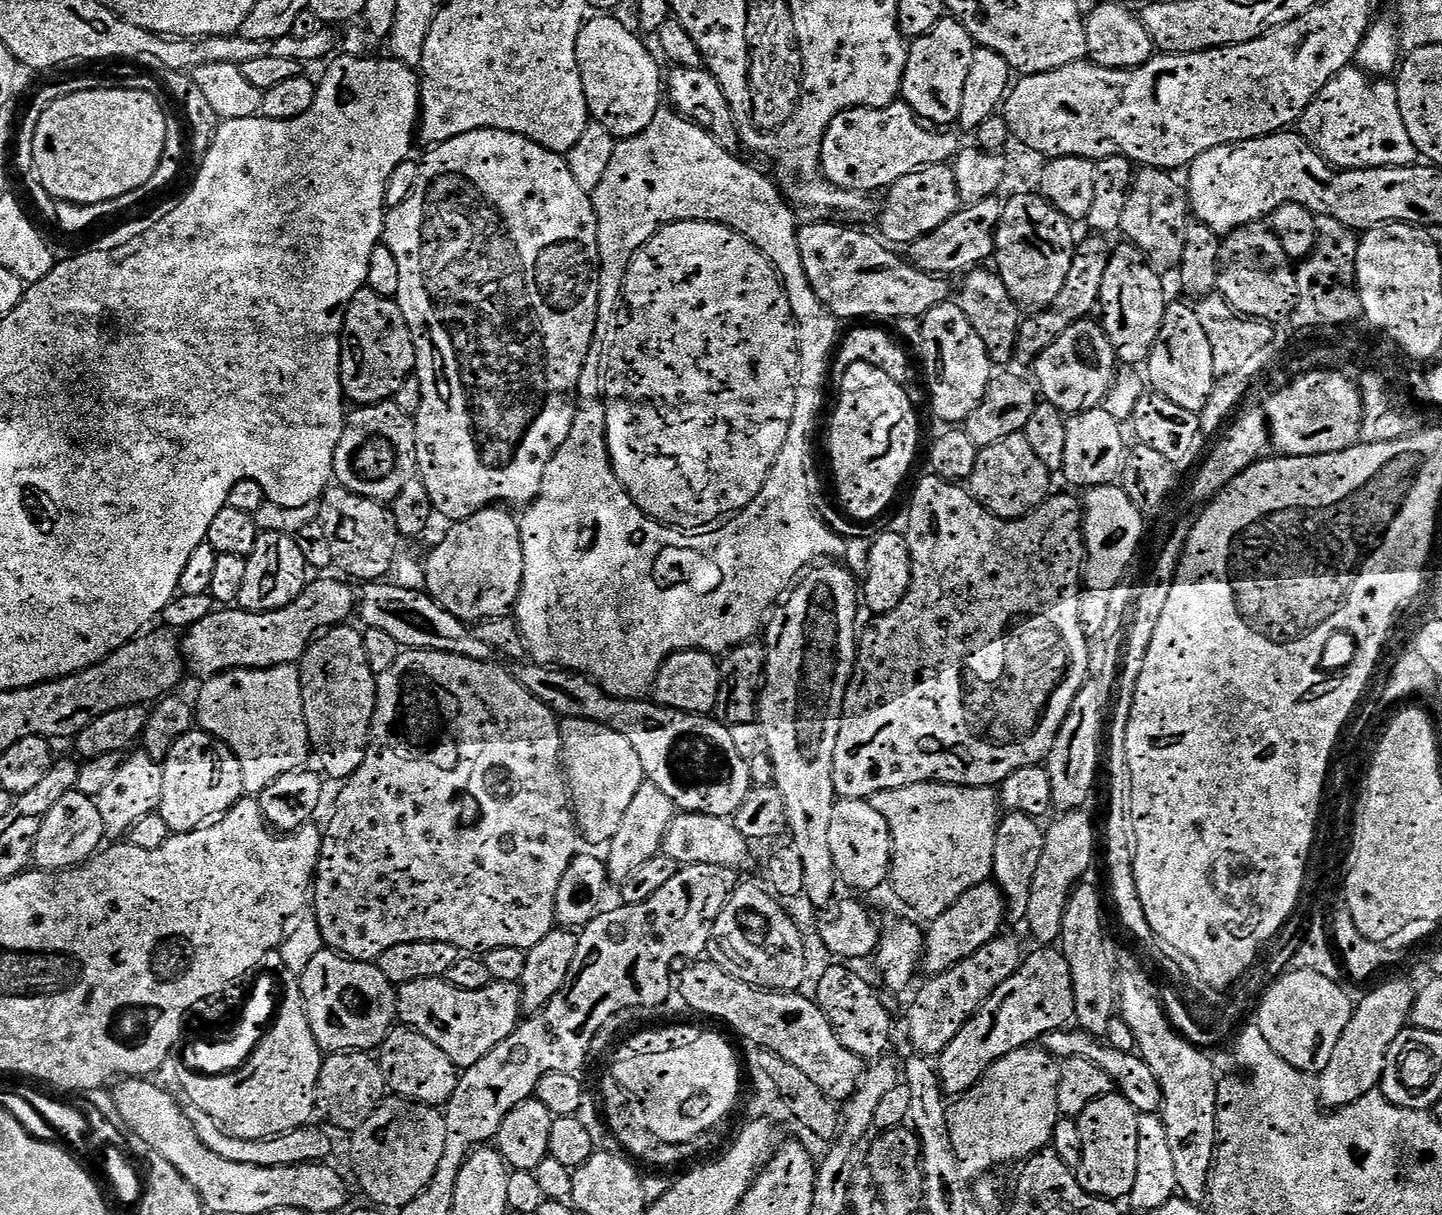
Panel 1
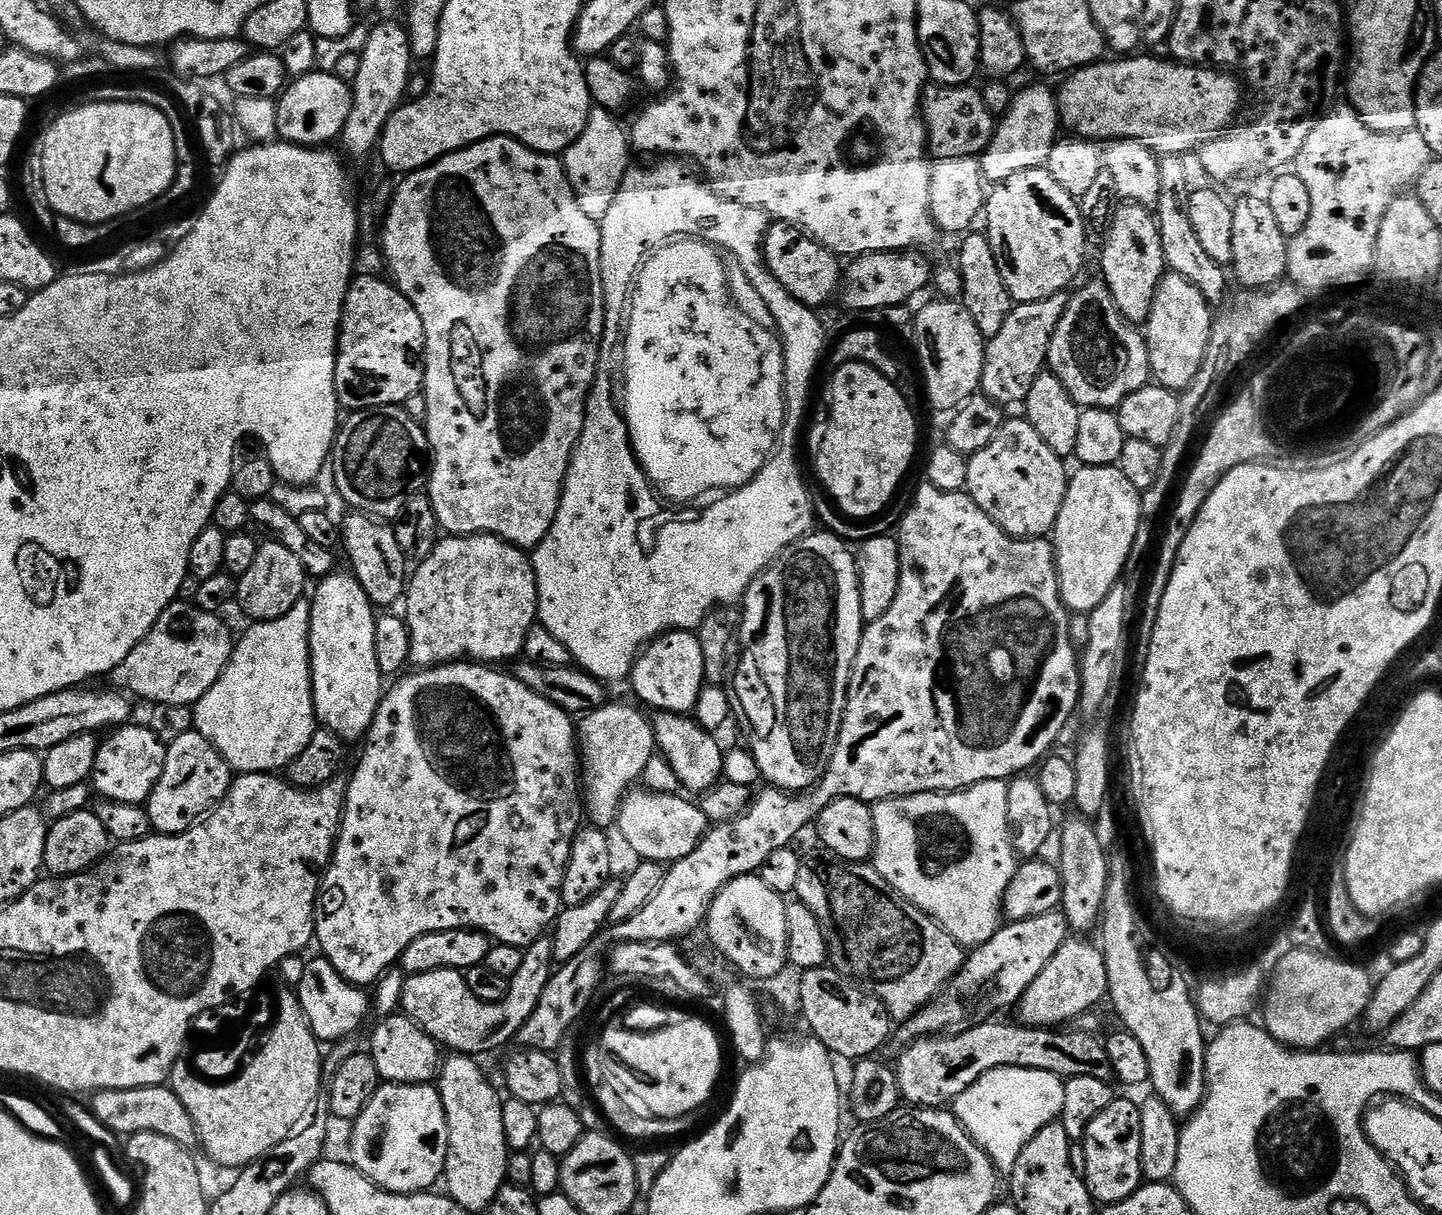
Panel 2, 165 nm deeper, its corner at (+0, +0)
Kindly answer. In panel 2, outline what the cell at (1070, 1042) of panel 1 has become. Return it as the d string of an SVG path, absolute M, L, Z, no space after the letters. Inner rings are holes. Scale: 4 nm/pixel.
M989 1018L981 1023L976 1024L970 1030L966 1030L957 1036L930 1036L922 1040L915 1040L913 1044L907 1045L903 1049L904 1053L897 1058L894 1063L894 1071L898 1078L898 1086L903 1103L908 1106L918 1108L939 1108L951 1105L957 1098L964 1093L970 1086L974 1086L974 1082L978 1082L978 1078L982 1078L982 1074L986 1074L990 1070L998 1070L999 1068L1021 1068L1022 1070L1046 1070L1050 1074L1061 1078L1069 1076L1085 1076L1086 1078L1102 1078L1103 1080L1111 1081L1113 1079L1112 1067L1110 1066L1110 1054L1104 1049L1104 1040L1101 1037L1096 1037L1089 1034L1087 1031L1079 1030L1080 1032L1064 1032L1068 1030L1057 1030L1056 1028L1030 1028L1026 1024L1013 1022L1013 1024L999 1024L999 1019Z

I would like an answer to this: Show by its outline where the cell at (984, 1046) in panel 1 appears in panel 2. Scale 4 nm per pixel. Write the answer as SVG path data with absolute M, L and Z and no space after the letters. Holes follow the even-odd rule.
M1069 938L1058 946L1058 954L1046 962L1046 970L1030 982L1026 994L1022 994L1018 1005L1019 1023L1030 1028L1056 1028L1064 1026L1067 1020L1079 1021L1089 1015L1108 995L1106 962L1104 953L1088 938ZM1080 939L1080 940L1076 940ZM1096 947L1096 948L1095 948Z

